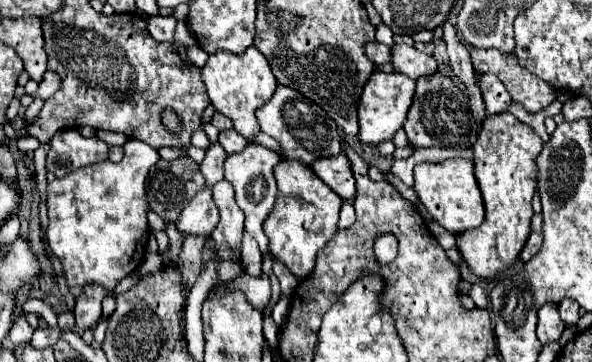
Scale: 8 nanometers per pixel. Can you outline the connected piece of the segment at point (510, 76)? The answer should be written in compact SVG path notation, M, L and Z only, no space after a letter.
M470 50L474 70L480 74L494 74L502 80L502 84L508 88L514 102L518 102L528 112L540 112L548 108L554 102L556 90L544 84L542 78L534 78L534 74L528 74L524 66L516 62L516 56L506 56L500 50Z

